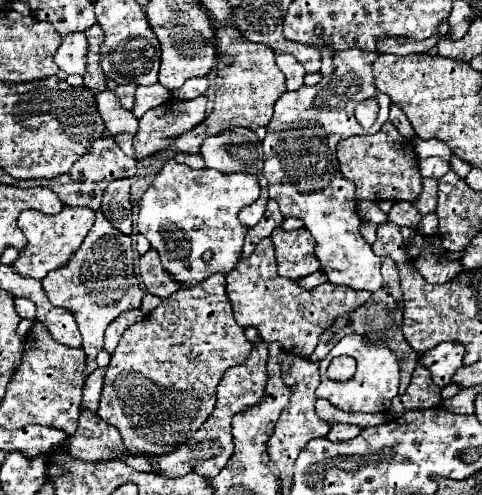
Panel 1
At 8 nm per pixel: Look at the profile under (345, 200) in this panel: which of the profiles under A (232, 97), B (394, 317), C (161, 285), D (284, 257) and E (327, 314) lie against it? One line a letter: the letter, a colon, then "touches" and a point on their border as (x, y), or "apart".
A: touches (273, 108)
B: touches (381, 276)
C: apart
D: touches (314, 245)
E: touches (349, 286)

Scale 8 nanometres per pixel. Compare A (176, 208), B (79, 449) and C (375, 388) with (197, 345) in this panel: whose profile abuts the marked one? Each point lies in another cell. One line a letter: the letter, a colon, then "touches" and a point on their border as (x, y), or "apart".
A: touches (204, 280)
B: touches (116, 429)
C: apart

